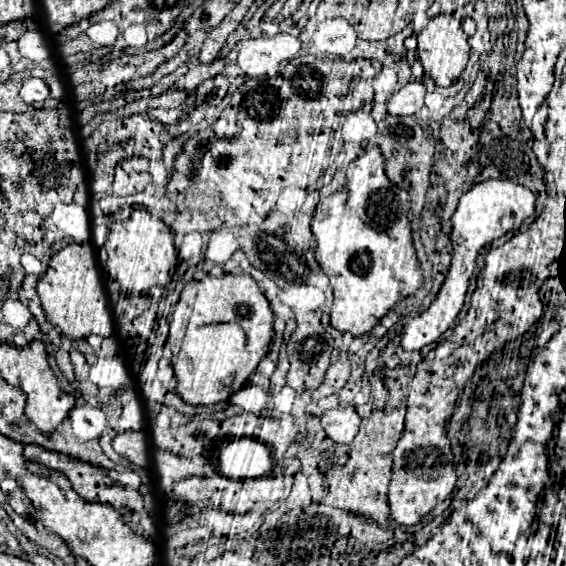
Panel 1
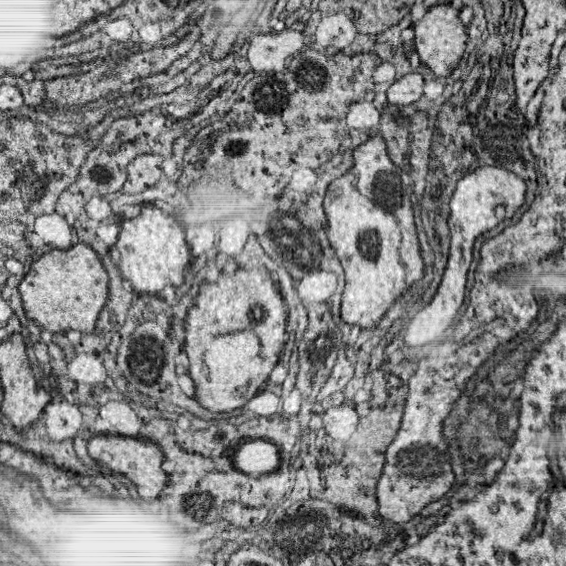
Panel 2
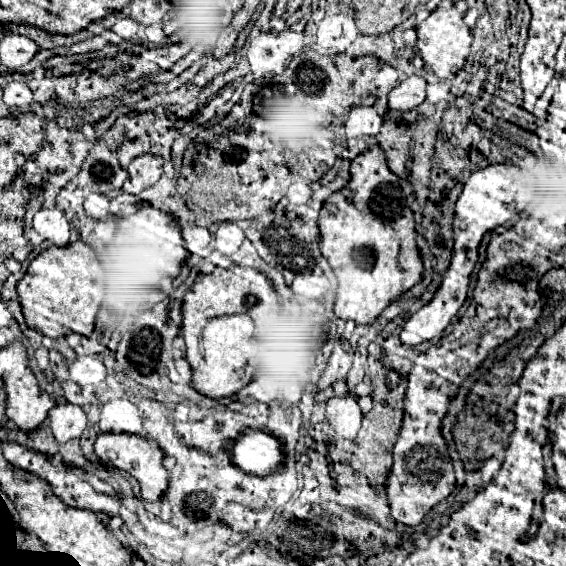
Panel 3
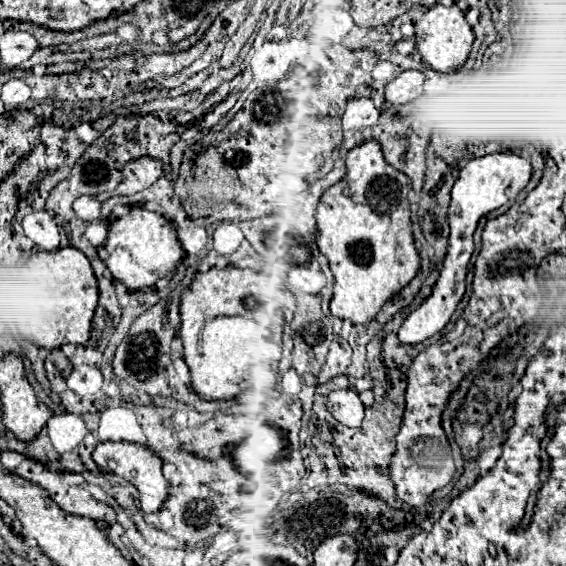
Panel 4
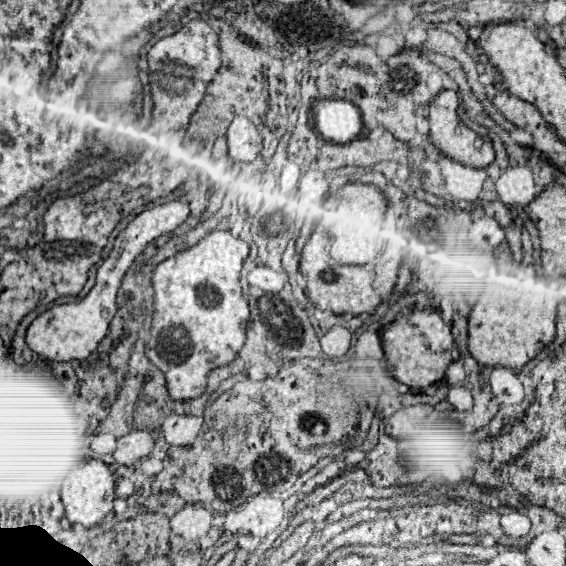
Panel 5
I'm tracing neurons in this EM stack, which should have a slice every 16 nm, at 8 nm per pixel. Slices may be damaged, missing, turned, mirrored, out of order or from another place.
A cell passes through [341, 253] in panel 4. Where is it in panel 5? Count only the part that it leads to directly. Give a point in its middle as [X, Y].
[198, 321]

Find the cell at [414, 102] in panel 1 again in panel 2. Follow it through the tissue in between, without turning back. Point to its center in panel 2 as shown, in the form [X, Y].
[407, 91]

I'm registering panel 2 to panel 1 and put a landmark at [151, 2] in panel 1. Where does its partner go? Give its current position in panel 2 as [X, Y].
[166, 0]

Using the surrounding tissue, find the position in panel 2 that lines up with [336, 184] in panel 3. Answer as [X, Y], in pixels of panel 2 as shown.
[340, 169]

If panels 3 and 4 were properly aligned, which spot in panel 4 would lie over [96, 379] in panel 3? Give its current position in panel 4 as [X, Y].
[95, 388]

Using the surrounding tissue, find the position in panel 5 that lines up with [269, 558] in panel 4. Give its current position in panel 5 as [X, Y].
[349, 2]

